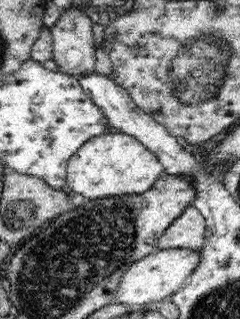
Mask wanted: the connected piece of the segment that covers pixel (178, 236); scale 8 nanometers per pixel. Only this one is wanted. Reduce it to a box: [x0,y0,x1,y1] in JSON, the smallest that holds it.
[157,204,206,252]

